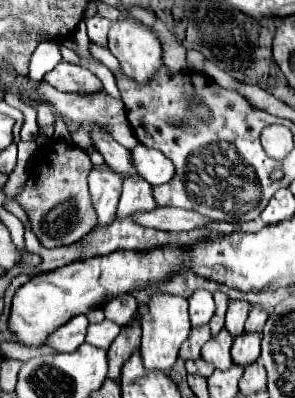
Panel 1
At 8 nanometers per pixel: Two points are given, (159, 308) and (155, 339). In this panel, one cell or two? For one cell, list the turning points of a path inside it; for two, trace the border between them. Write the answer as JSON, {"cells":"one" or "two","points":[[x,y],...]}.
{"cells":"one","points":[[158,324]]}

